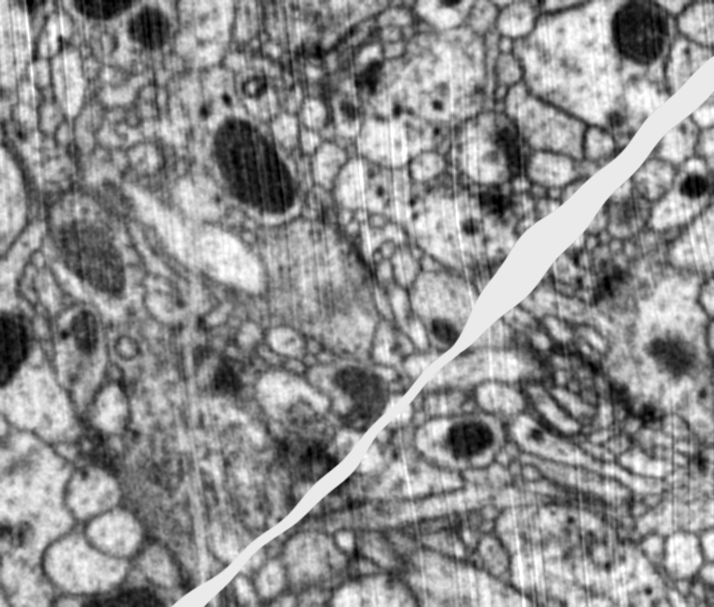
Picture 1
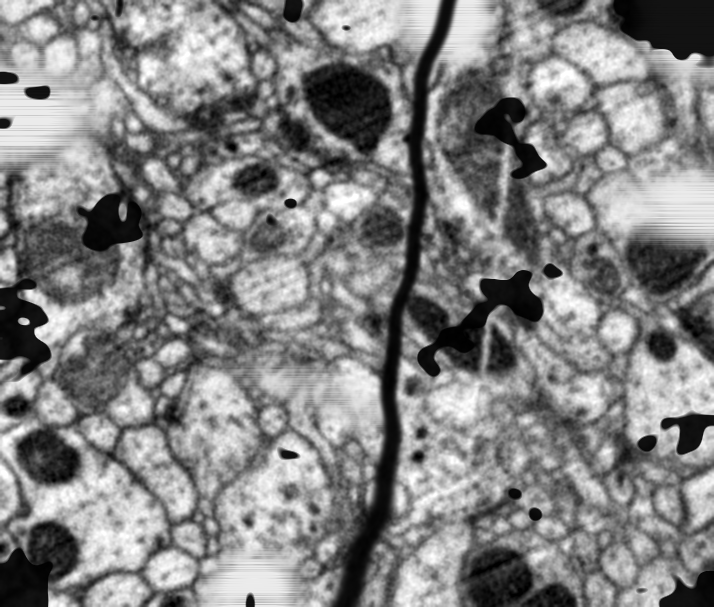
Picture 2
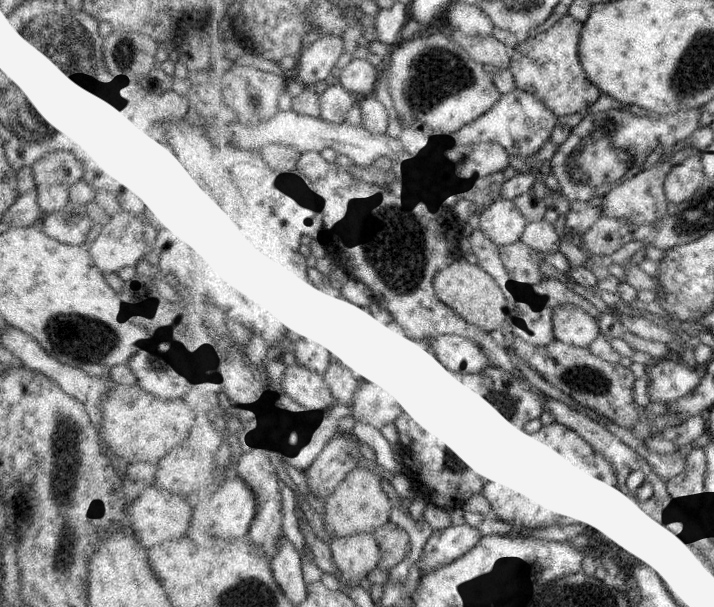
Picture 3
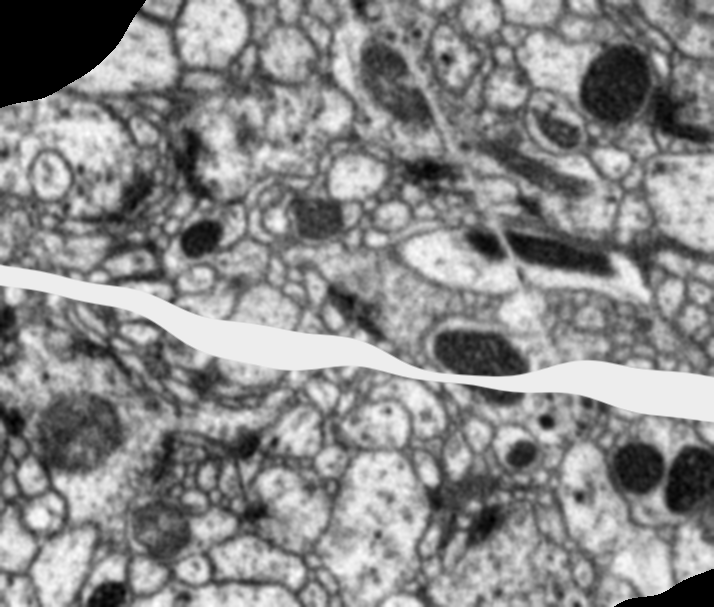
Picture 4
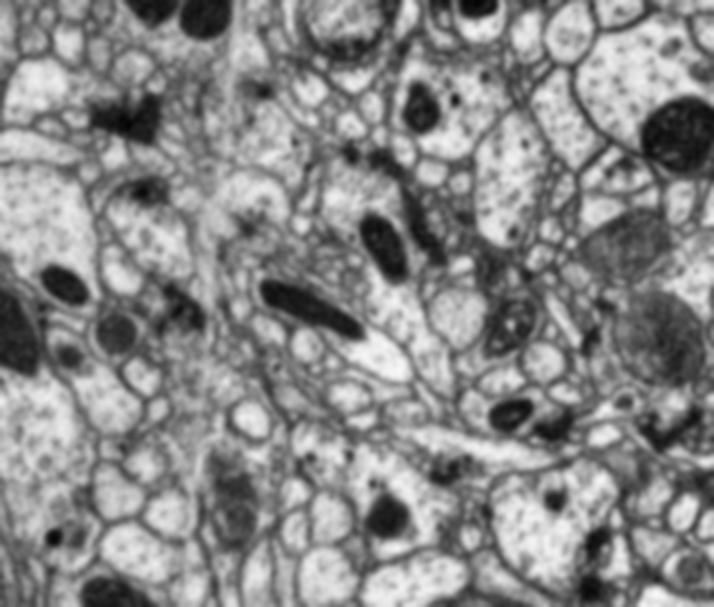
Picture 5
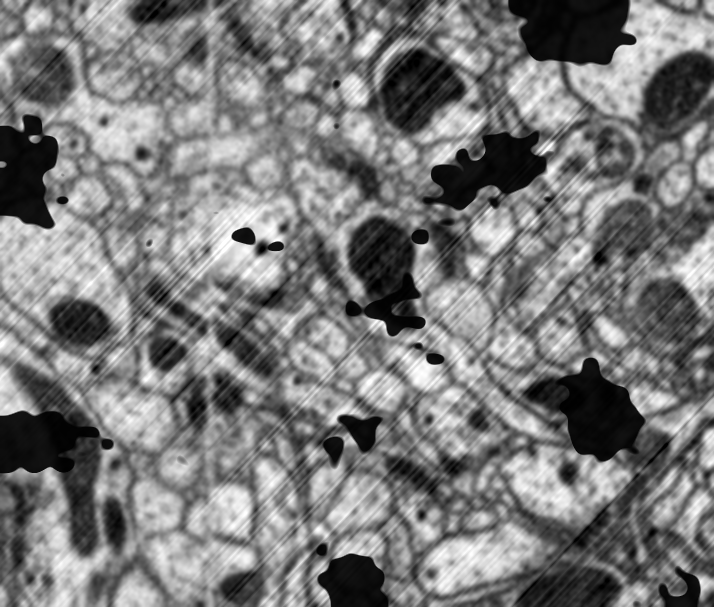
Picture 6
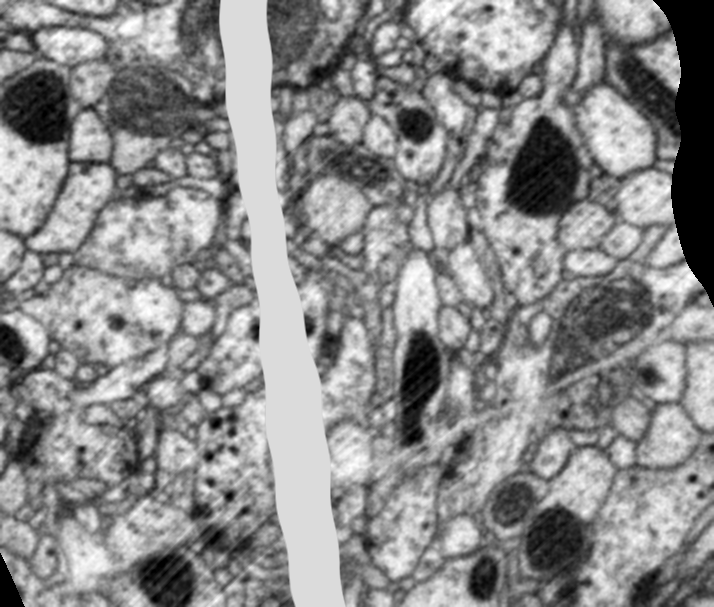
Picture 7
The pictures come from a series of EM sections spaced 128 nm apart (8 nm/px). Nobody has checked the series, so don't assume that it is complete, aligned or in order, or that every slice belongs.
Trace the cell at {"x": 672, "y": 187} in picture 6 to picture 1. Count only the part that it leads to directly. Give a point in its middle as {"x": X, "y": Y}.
{"x": 655, "y": 178}

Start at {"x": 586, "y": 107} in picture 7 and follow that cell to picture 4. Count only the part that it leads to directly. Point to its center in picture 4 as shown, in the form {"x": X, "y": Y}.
{"x": 209, "y": 30}

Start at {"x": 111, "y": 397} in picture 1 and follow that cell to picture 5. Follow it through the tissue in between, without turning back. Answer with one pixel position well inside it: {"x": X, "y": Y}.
{"x": 144, "y": 379}

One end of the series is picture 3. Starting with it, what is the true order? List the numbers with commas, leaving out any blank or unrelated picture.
3, 6, 5, 7, 2, 4, 1

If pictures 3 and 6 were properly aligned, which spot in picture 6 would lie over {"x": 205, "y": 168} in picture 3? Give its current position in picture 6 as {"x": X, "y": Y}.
{"x": 193, "y": 183}

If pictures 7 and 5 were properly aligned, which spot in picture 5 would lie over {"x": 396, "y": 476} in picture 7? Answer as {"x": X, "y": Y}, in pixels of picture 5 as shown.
{"x": 195, "y": 236}

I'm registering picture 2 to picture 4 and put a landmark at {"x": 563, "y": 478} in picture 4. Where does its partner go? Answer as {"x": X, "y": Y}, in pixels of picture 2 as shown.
{"x": 422, "y": 548}

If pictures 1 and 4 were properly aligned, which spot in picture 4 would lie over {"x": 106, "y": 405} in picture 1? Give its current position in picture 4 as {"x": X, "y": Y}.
{"x": 510, "y": 84}

